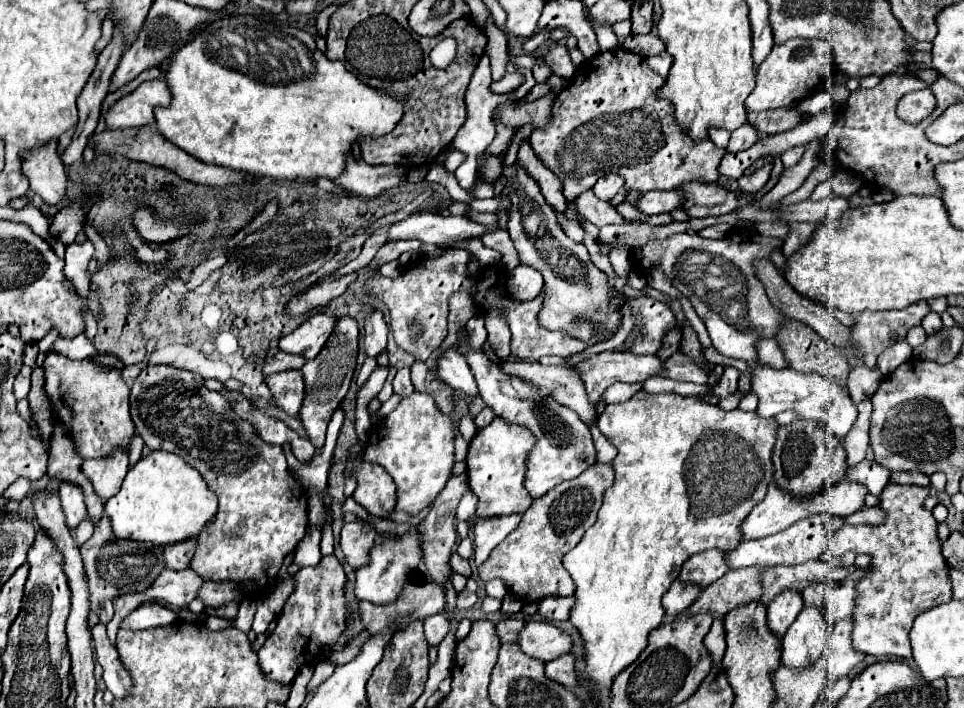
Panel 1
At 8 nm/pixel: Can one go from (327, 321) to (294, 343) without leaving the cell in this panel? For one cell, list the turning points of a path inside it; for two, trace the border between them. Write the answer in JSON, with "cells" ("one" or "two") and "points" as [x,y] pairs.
{"cells":"one","points":[[312,334]]}

